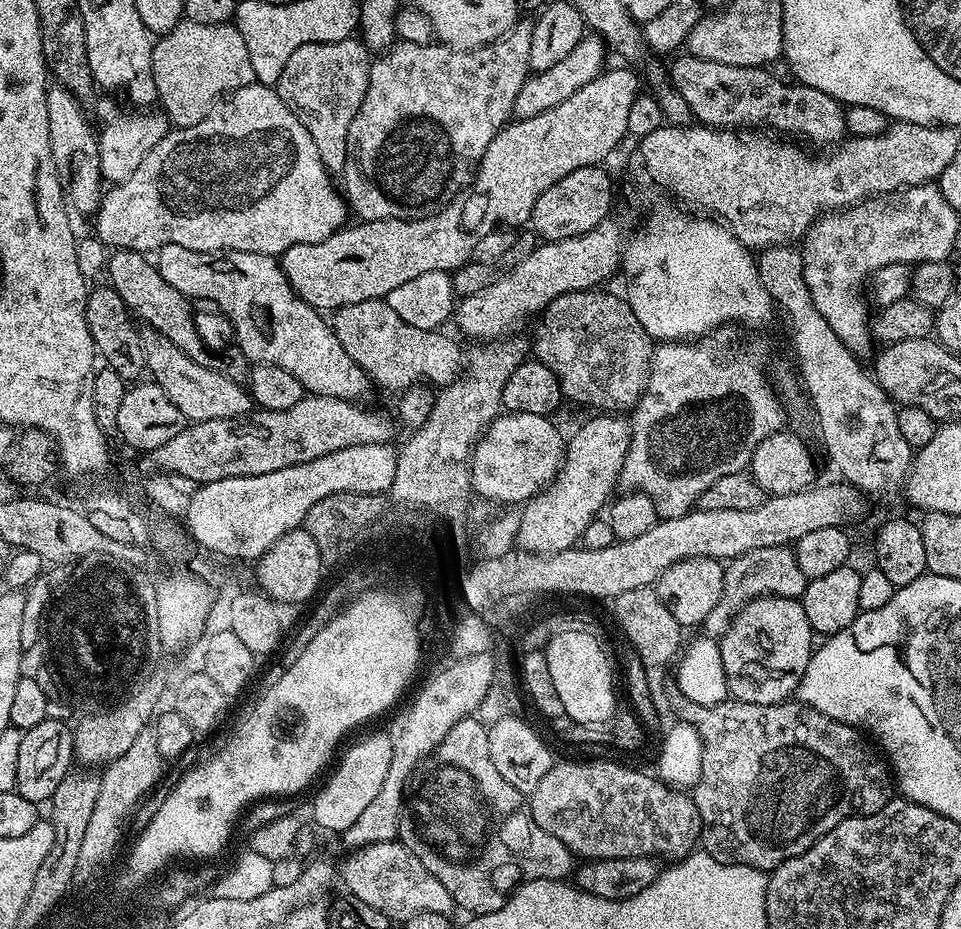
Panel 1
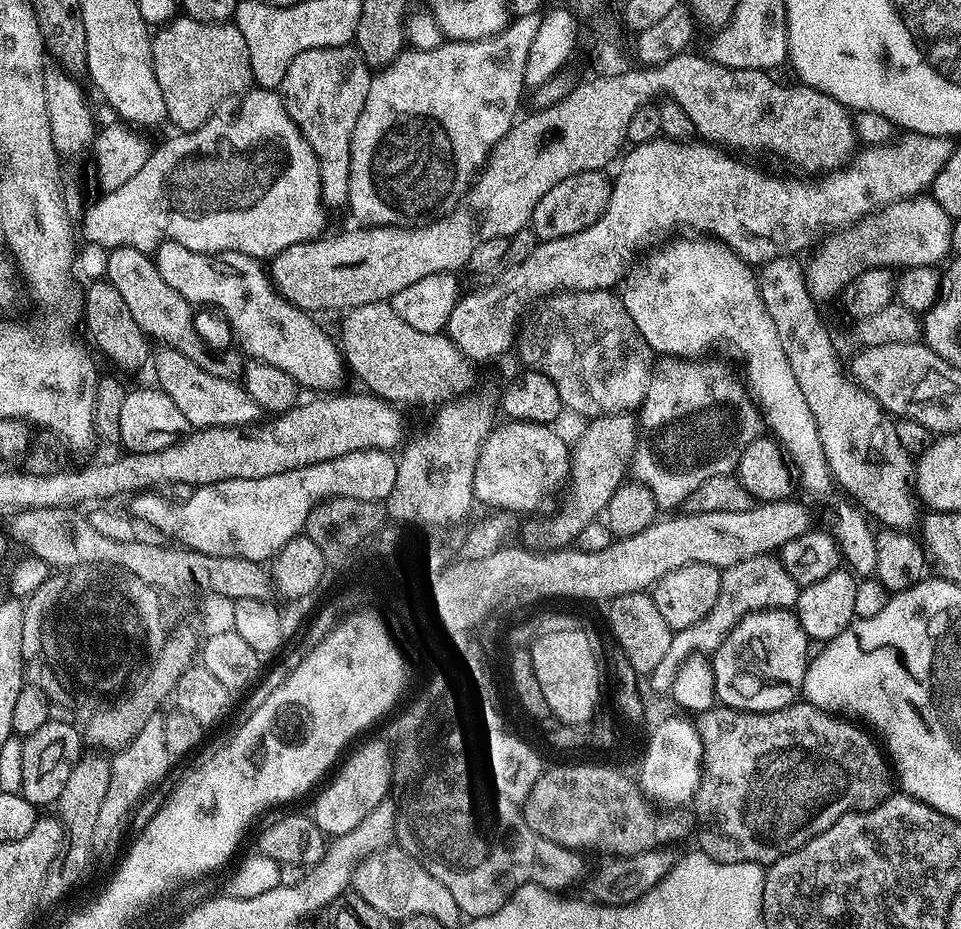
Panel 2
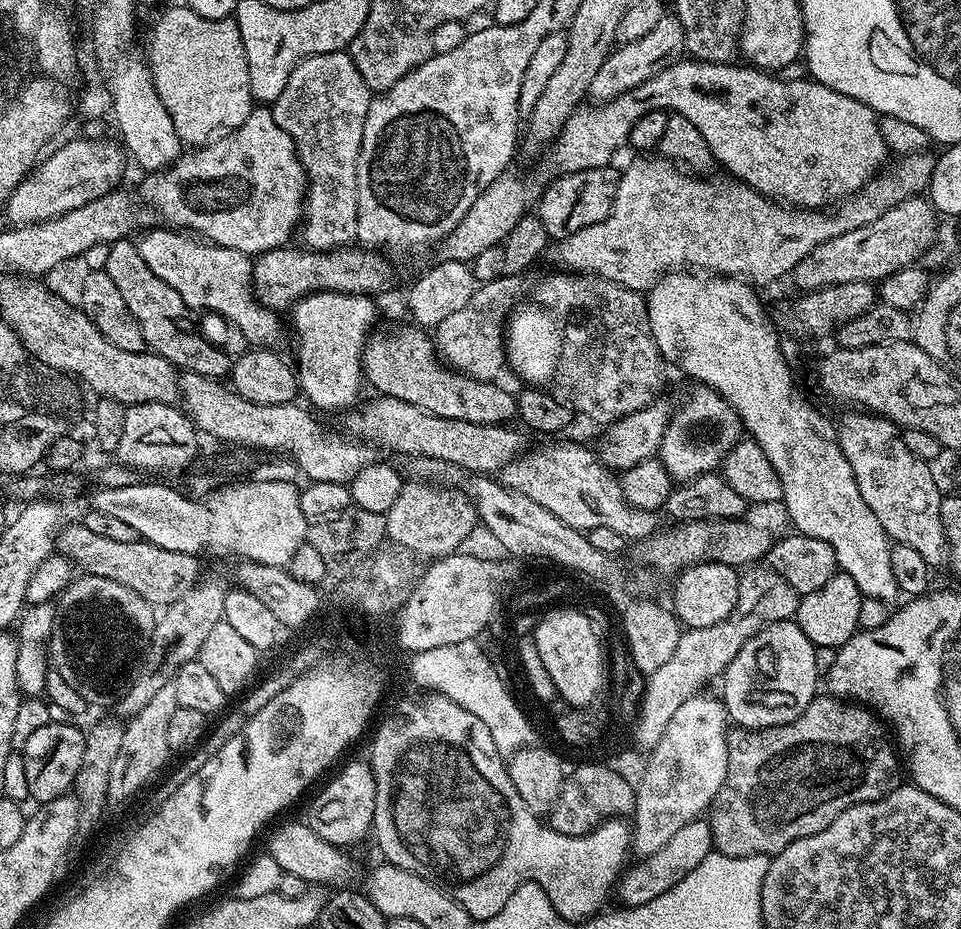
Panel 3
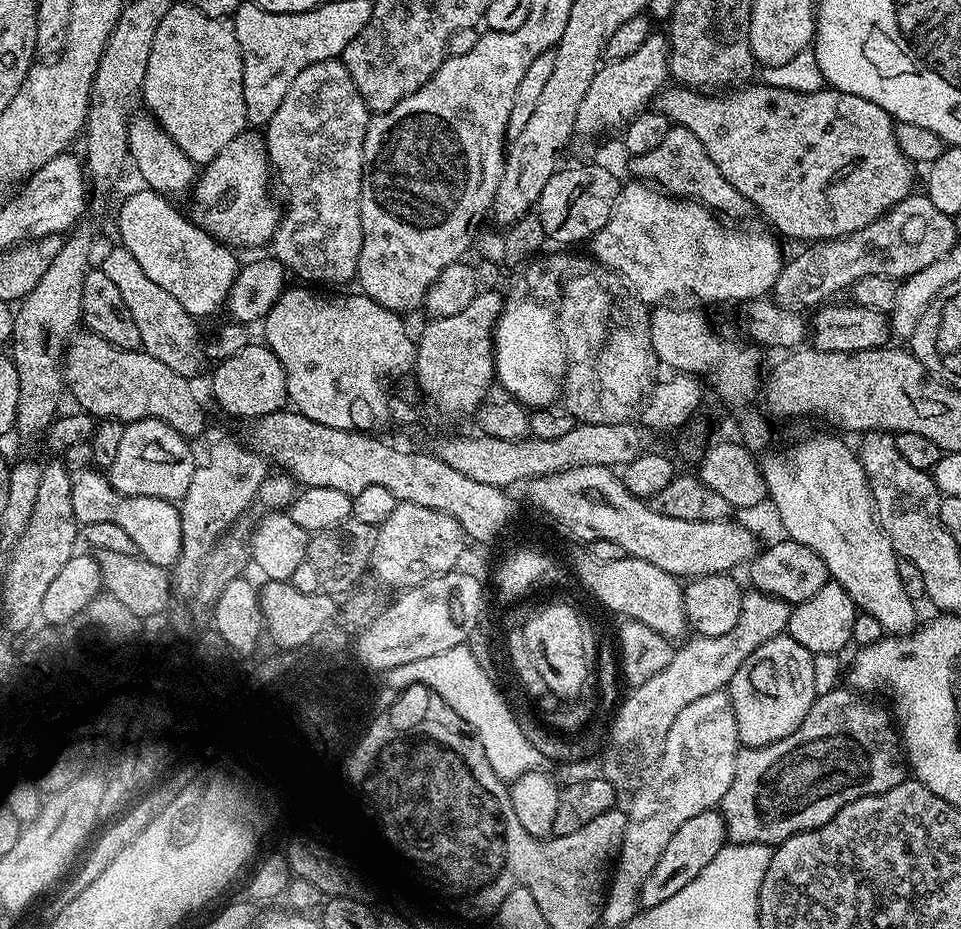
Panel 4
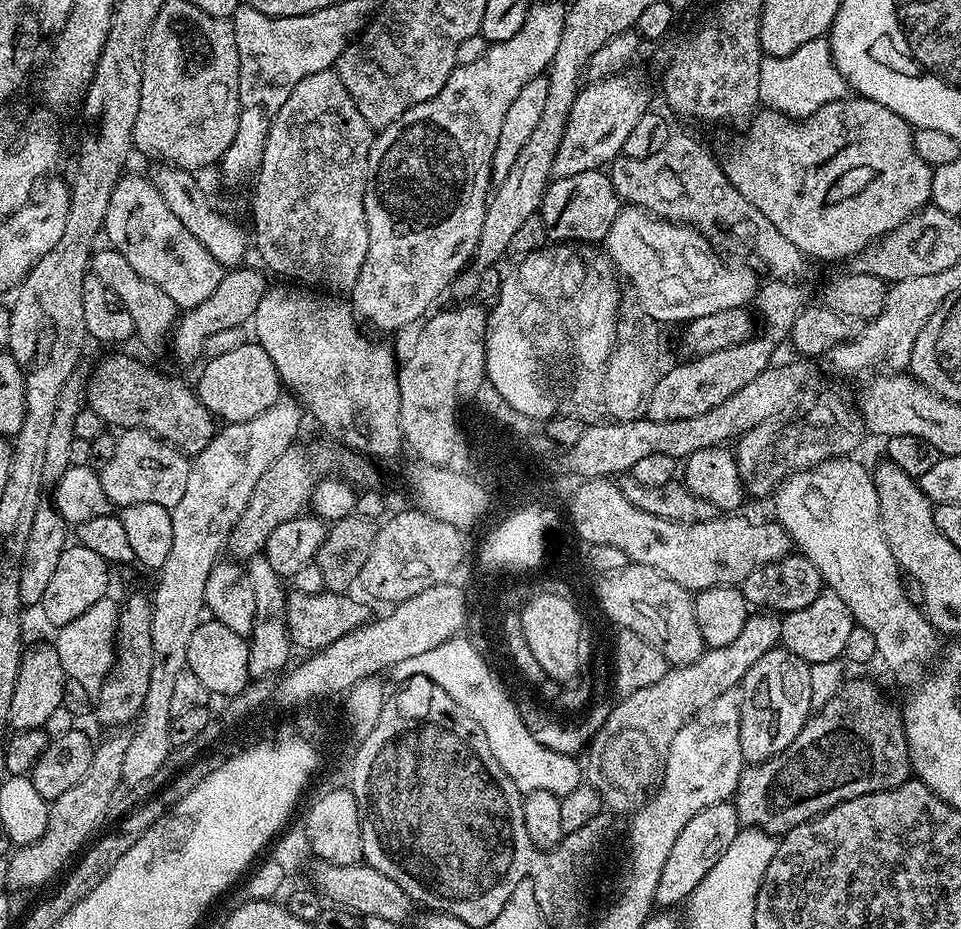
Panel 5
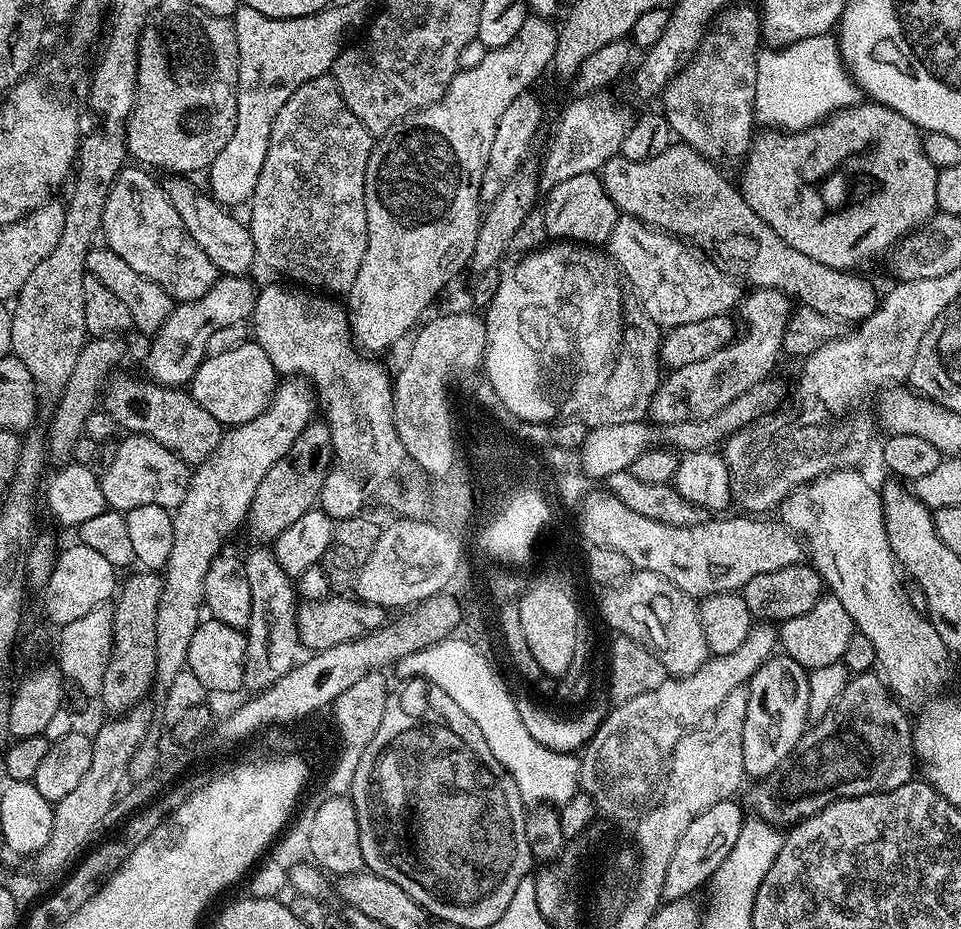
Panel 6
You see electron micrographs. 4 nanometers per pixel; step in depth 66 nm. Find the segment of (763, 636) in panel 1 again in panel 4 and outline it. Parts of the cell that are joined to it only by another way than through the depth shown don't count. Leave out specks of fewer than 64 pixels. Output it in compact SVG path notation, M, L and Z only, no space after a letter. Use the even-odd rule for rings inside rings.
M785 634L770 638L770 642L762 642L762 646L758 646L742 666L738 666L738 674L734 674L726 691L734 706L741 745L761 748L798 730L817 697L813 655L806 646L802 646L802 642L796 642Z

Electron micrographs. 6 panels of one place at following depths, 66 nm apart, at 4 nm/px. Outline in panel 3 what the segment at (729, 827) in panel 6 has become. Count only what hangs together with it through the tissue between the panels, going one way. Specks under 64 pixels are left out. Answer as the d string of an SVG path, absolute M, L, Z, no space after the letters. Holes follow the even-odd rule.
M707 819L691 820L686 826L682 826L682 830L678 830L678 834L674 834L674 838L670 838L670 842L666 842L666 846L643 857L636 862L640 864L634 865L633 868L631 865L621 875L614 889L615 895L620 895L619 903L623 907L633 908L646 906L646 902L654 902L658 894L666 894L666 890L678 886L678 882L682 882L682 878L686 878L686 874L690 874L690 870L694 870L694 866L698 866L698 862L702 862L702 858L709 856L712 851L712 831Z

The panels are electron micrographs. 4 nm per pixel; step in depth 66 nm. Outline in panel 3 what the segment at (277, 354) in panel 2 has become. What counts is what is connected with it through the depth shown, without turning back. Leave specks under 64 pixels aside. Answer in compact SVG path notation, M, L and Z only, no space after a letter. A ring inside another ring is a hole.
M159 226L153 232L145 234L138 240L138 247L142 258L146 261L146 266L166 282L166 286L174 286L178 294L182 294L182 302L190 310L203 310L204 312L217 312L222 314L231 322L232 327L237 332L244 335L245 341L252 346L276 346L280 340L280 335L286 332L286 328L280 325L280 320L275 311L270 308L263 308L256 300L256 295L252 292L252 260L244 252L239 252L226 246L209 244L203 238L197 238L184 230L177 230L171 226Z

